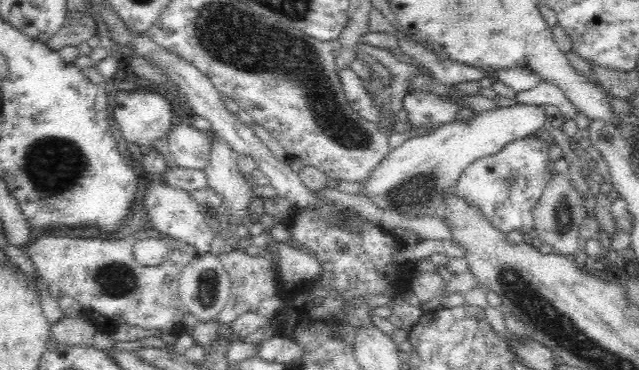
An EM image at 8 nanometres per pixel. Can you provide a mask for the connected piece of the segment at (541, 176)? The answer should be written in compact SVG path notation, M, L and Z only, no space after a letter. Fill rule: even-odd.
M533 135L507 142L497 154L471 162L458 178L454 194L468 198L491 223L491 227L505 234L513 231L527 234L534 230L532 213L535 202L541 198L543 190L547 188L553 170L558 173L568 170L568 163L564 157L554 162L552 170L547 169L549 148L550 145ZM511 176L514 178L512 181L509 179Z

